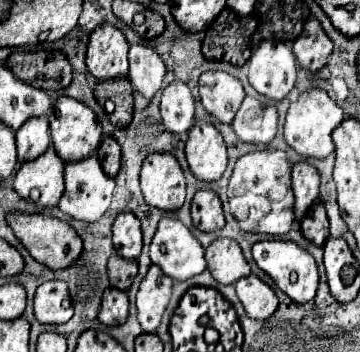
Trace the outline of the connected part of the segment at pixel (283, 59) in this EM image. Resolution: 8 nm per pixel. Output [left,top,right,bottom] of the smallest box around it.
[248,42,296,100]

